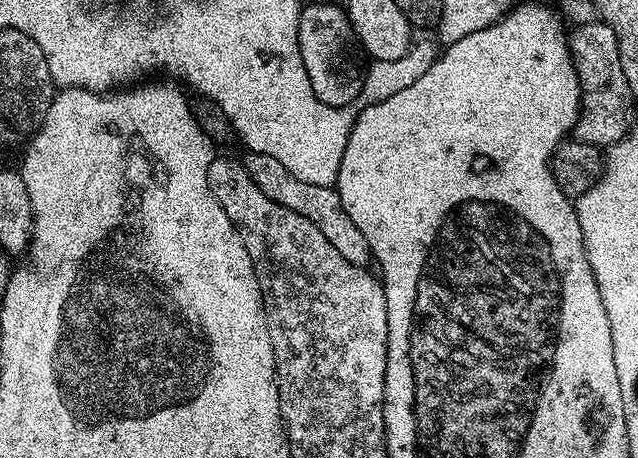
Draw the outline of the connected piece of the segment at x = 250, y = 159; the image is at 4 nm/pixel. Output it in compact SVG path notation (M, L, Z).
M251 151L245 157L247 159L244 159L244 166L248 177L252 177L252 181L260 189L260 193L264 193L264 197L276 201L276 205L284 205L284 209L292 209L292 213L300 213L300 217L308 217L308 221L312 221L312 225L316 225L316 229L320 229L320 233L328 237L332 249L336 249L336 253L340 253L344 261L357 267L366 267L371 262L368 241L364 241L364 233L360 233L360 229L352 225L348 213L344 213L344 205L340 205L340 197L334 187L308 185L308 181L292 177L292 173L288 173L288 169L280 165L280 161L267 155Z

